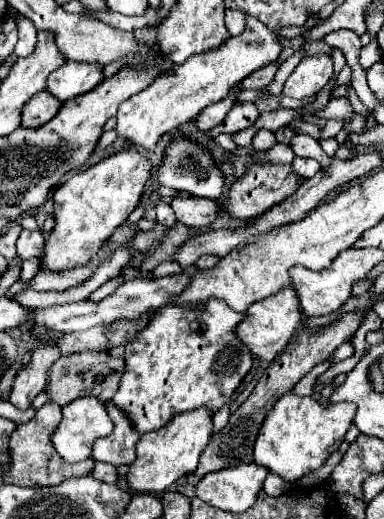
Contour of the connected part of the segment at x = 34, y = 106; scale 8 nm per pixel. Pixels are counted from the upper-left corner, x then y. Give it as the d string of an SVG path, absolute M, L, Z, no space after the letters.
M42 91L40 95L34 95L32 99L28 99L28 103L24 103L20 127L28 127L28 129L42 127L58 113L58 109L60 109L60 101L48 95L46 91Z

